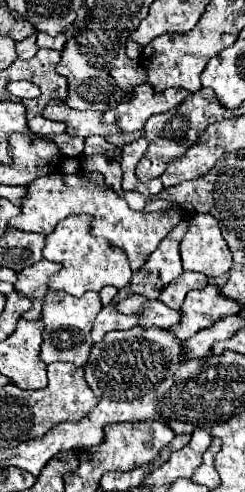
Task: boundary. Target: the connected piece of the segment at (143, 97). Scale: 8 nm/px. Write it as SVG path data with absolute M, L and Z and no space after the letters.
M141 84L129 92L123 102L103 114L103 122L117 124L121 132L131 134L143 130L145 122L153 114L167 112L177 108L187 98L187 90L183 88L167 88L165 92L154 92L149 84Z

